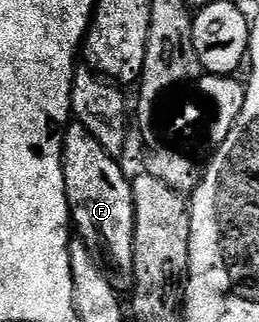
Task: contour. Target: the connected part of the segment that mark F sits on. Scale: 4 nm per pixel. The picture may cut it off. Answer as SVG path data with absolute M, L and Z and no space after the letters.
M74 121L66 128L62 168L73 230L92 253L92 261L104 273L108 285L119 293L130 293L134 289L134 189L118 163L82 123Z

